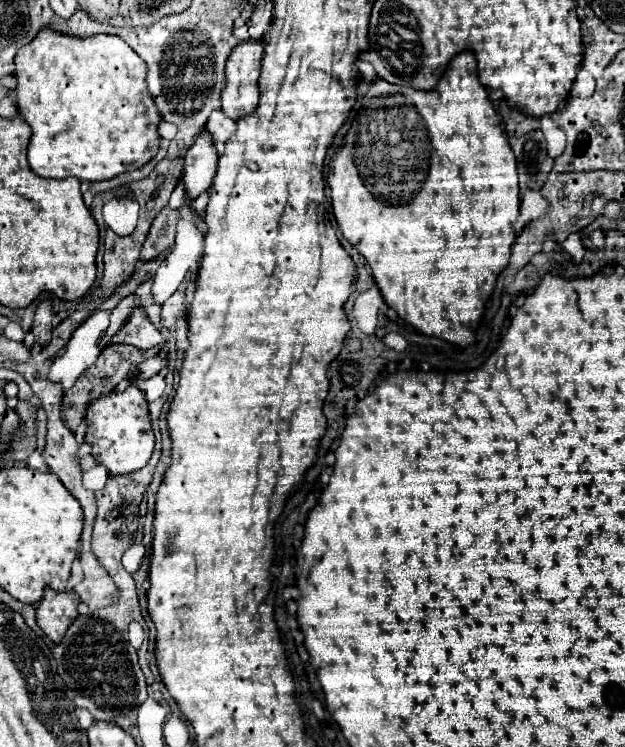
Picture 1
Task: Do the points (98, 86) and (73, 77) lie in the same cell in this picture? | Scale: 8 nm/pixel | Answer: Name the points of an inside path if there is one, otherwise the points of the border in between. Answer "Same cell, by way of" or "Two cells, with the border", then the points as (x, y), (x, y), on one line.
Same cell, by way of (86, 86)

